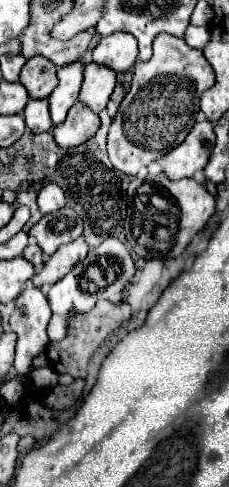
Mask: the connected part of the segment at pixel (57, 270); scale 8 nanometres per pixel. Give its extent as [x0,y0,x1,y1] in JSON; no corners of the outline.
[33,238,87,286]

